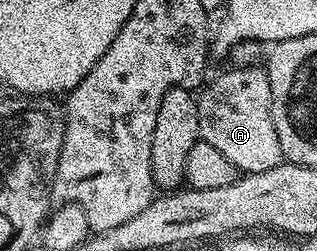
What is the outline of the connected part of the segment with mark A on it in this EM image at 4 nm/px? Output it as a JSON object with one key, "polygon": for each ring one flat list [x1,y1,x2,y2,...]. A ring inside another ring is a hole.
{"polygon":[[260,67,231,68,211,84,206,83,197,98,200,141,222,152,240,173,269,171,284,161,282,145,270,112,268,73]]}

